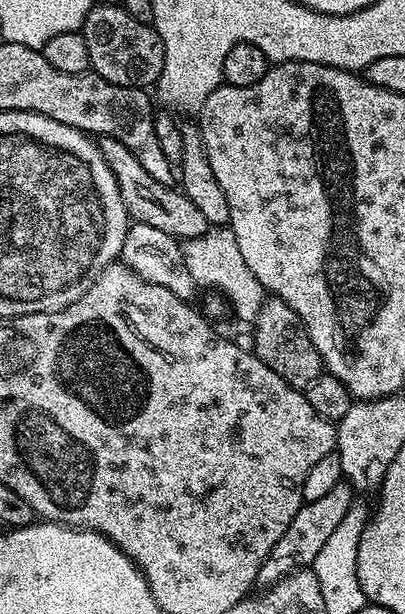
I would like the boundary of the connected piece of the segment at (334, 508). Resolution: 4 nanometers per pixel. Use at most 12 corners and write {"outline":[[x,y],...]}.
{"outline":[[341,481],[294,513],[290,529],[258,569],[256,587],[272,587],[311,568],[352,508]]}

